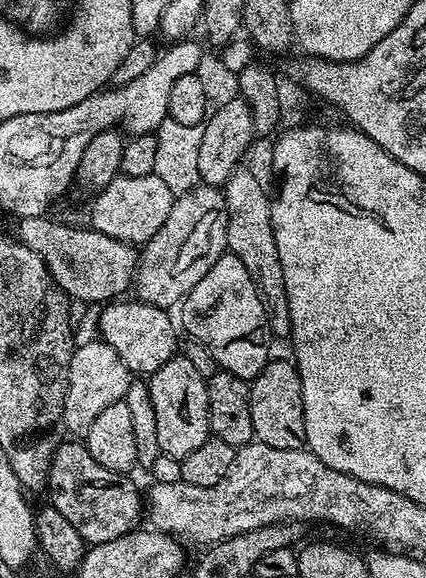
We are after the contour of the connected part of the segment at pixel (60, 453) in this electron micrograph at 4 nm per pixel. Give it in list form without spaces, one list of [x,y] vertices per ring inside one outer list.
[[[63,441],[58,444],[50,462],[48,484],[49,502],[72,526],[87,544],[116,541],[139,526],[138,518],[144,515],[144,495],[138,492],[129,474],[109,471],[97,463],[85,445],[78,441]]]

